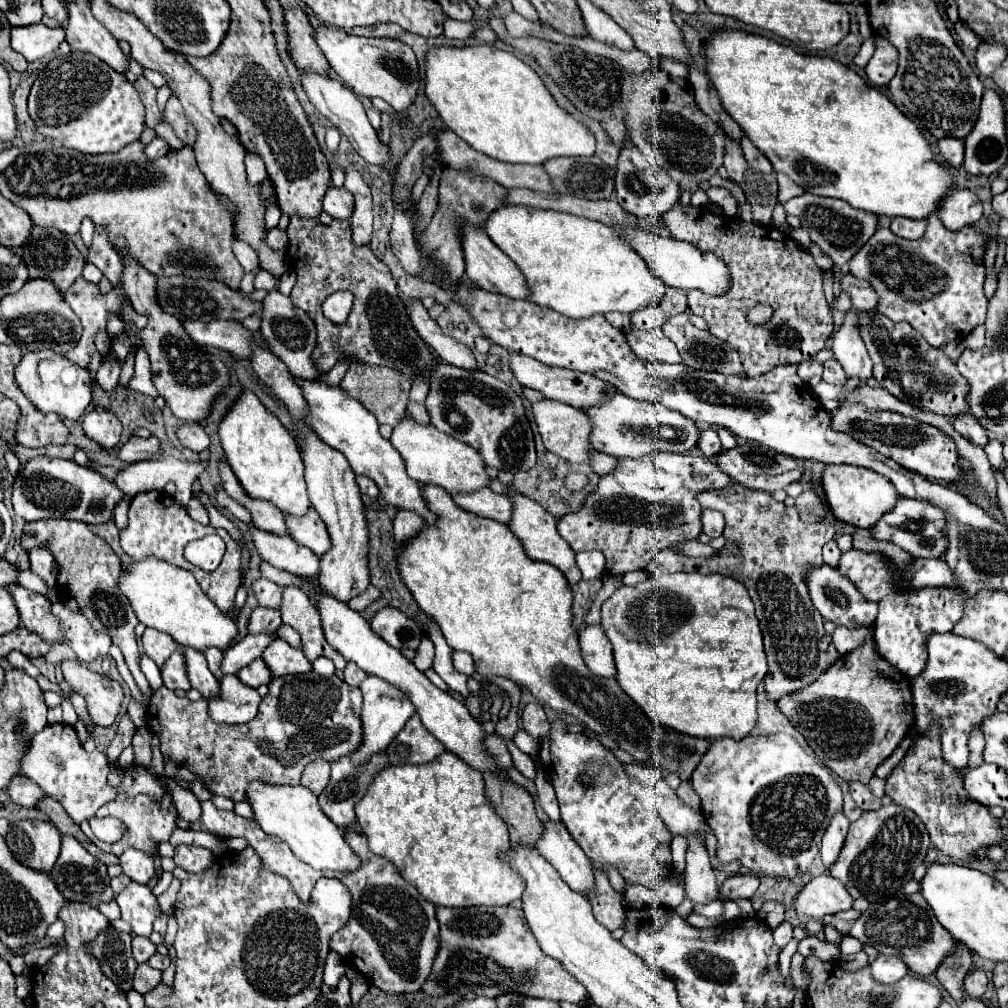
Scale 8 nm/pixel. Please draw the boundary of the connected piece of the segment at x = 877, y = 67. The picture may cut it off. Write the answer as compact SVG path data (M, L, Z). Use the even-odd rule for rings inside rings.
M875 37L875 53L865 67L869 83L887 85L897 73L897 57L897 49L887 39Z

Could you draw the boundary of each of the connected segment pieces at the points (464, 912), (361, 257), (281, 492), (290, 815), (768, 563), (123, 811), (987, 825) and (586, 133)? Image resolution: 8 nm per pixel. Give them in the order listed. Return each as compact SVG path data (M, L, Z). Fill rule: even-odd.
M437 907L441 927L439 955L423 985L423 995L487 995L523 993L529 997L571 1001L581 1005L587 997L583 985L561 965L545 955L533 937L523 909L513 907Z
M291 215L287 233L289 263L297 271L297 283L289 299L295 307L303 309L317 327L317 349L313 351L315 365L323 369L323 373L329 373L341 357L353 357L357 361L367 361L369 365L399 369L407 373L409 379L419 373L429 377L433 355L429 345L411 325L407 307L397 291L397 281L369 245L353 245L351 223L347 219L333 219L329 225L323 225L319 219ZM339 289L351 291L355 299L347 321L337 325L323 315L321 305Z
M243 391L219 425L219 437L226 459L239 479L245 495L273 503L287 515L305 515L311 507L303 477L303 459L289 431L261 405L255 393ZM257 447L257 451L255 451ZM261 459L261 461L259 461Z
M251 783L249 785L249 803L255 811L255 821L261 825L265 833L271 833L291 847L291 851L311 865L313 869L321 871L357 871L361 867L361 859L345 841L345 831L337 827L319 807L317 795L313 795L303 785L263 785Z
M707 487L697 497L703 509L719 509L719 513L725 515L723 535L727 537L727 545L717 557L709 559L691 559L673 549L663 549L649 565L649 573L699 571L737 579L747 587L763 631L765 655L769 661L769 673L765 675L767 697L779 701L783 695L815 683L815 679L839 659L839 653L831 635L823 629L821 613L809 599L805 577L811 567L823 565L821 549L833 539L833 525L801 521L795 507L777 503L773 495L763 489L739 487L737 491L727 491Z
M131 765L127 769L123 767L111 767L109 769L109 781L119 789L119 795L115 801L99 807L97 811L97 817L117 817L121 819L127 827L129 827L129 835L123 837L123 841L115 843L115 845L105 845L103 841L99 841L93 833L91 833L91 827L89 827L89 821L83 821L81 823L81 829L83 833L105 853L113 853L113 855L121 855L125 849L129 847L135 847L135 849L141 849L145 853L149 853L151 857L157 857L159 855L159 843L163 841L169 841L171 833L177 829L177 819L179 819L179 813L173 805L173 799L171 799L171 793L169 789L161 783L161 779L157 775L153 775L149 769L145 767L137 767L137 765Z
M931 723L929 729L921 733L919 741L907 749L901 763L887 777L885 793L893 799L893 803L917 813L929 831L931 843L947 857L957 861L983 859L991 845L999 845L1003 841L999 819L989 813L989 807L967 797L959 769L947 765L943 759L937 723Z
M471 45L463 49L435 47L427 55L425 73L425 93L439 111L439 117L475 151L485 153L487 157L505 163L541 165L555 157L577 157L595 153L593 133L577 117L561 109L553 95L547 91L541 77L525 61L509 51L495 49L493 45Z

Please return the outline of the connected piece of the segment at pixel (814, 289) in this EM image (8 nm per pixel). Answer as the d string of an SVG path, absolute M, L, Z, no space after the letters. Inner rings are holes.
M677 205L675 209L671 209L663 215L663 221L675 239L687 241L703 251L711 251L727 261L727 267L733 277L733 287L727 295L707 297L705 293L689 291L687 297L689 297L689 309L693 311L693 315L705 319L709 331L715 337L731 343L739 351L739 355L743 357L745 375L757 377L759 373L767 373L767 369L773 369L775 365L801 363L805 359L811 359L821 349L825 349L825 343L833 333L833 311L827 305L825 295L823 295L821 273L819 273L819 269L815 269L813 257L807 251L799 249L797 243L787 233L783 233L771 225L757 225L753 221L747 223L739 217L731 219L727 215L715 215L713 211L695 209L693 205L687 205L687 207ZM757 303L767 303L773 307L771 321L761 327L753 327L747 323L747 311L749 311L749 307L753 307Z

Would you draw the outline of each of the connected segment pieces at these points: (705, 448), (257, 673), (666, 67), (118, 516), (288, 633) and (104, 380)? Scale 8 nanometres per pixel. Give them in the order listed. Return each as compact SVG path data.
M705 427L705 429L701 429L701 437L699 437L699 449L703 451L703 455L705 457L715 457L715 455L719 455L721 451L723 451L723 447L721 447L721 443L719 443L719 437L717 437L717 433L713 431L713 429L709 429L709 427Z
M255 659L253 663L249 663L247 667L243 667L237 677L249 685L249 687L259 687L259 685L269 685L273 675L271 675L271 669L267 667L267 663L263 659Z
M662 58L660 69L666 73L670 73L672 77L681 77L683 79L687 79L688 77L688 70L685 68L685 65L677 63L673 59Z
M127 497L127 499L123 499L117 507L115 507L115 525L117 525L117 529L119 531L123 531L125 527L127 527L127 509L129 509L129 501L131 501L131 497Z
M281 625L281 629L279 629L279 637L281 639L285 639L287 643L291 643L291 645L295 645L295 647L301 647L301 641L299 641L299 633L295 633L295 629L293 627L289 627L289 625Z
M111 353L111 357L99 365L97 375L95 375L99 387L103 387L105 391L113 391L113 389L117 387L117 383L119 383L121 365L119 365L115 359L117 359L117 357Z

